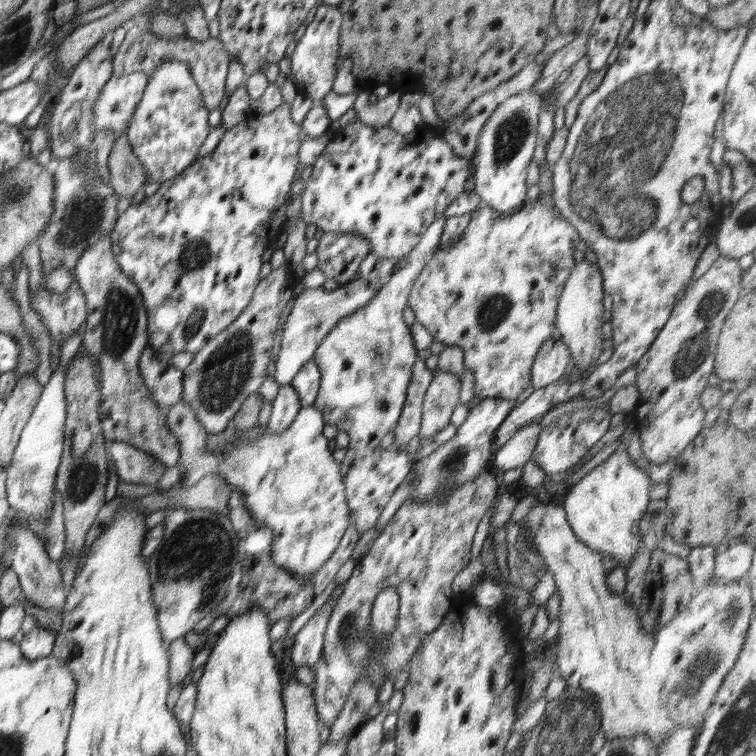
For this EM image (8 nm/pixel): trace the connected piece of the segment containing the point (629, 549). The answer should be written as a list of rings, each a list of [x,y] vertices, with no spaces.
[[[626,451],[613,453],[578,483],[565,488],[563,508],[573,534],[590,549],[616,558],[622,566],[629,566],[643,546],[638,523],[650,502],[651,484],[646,471],[640,469]]]

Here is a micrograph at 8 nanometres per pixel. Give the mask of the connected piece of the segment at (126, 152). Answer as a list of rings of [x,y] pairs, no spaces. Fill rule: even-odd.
[[[126,132],[118,136],[113,144],[108,158],[108,174],[109,184],[115,194],[124,198],[133,197],[145,186],[146,173],[144,174],[138,157],[133,154]]]

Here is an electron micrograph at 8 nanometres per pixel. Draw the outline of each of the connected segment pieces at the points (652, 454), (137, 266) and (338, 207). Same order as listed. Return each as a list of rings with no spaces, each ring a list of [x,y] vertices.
[[[718,257],[708,270],[693,280],[686,288],[682,300],[678,301],[666,324],[658,336],[639,360],[636,368],[635,385],[639,390],[637,406],[644,414],[644,421],[639,425],[640,440],[644,458],[654,464],[666,464],[675,458],[696,438],[707,425],[707,412],[701,407],[699,396],[706,388],[708,376],[714,370],[715,352],[725,319],[744,292],[741,285],[743,269],[738,260],[730,257]]]
[[[283,103],[271,112],[258,112],[258,116],[246,116],[240,124],[236,124],[224,133],[211,154],[204,157],[198,156],[182,173],[161,183],[153,196],[145,197],[140,203],[131,204],[117,218],[110,234],[111,249],[121,271],[139,288],[147,312],[147,344],[154,352],[168,357],[178,352],[197,353],[210,340],[228,328],[252,301],[257,284],[261,281],[258,274],[263,264],[262,254],[268,248],[275,247],[277,239],[284,231],[285,206],[292,199],[291,184],[295,181],[294,176],[298,170],[298,150],[304,135],[301,132],[301,125],[292,121],[291,106],[290,103]]]
[[[357,119],[354,123],[346,125],[343,129],[333,133],[332,140],[323,148],[322,154],[318,156],[318,159],[312,164],[313,170],[310,178],[308,179],[306,189],[301,195],[301,218],[307,224],[315,224],[317,228],[324,232],[345,232],[354,233],[360,235],[365,239],[368,239],[370,243],[370,253],[374,253],[383,259],[396,259],[397,262],[403,257],[409,254],[410,251],[420,242],[423,232],[432,224],[435,220],[444,216],[445,210],[449,204],[457,198],[459,194],[463,193],[464,184],[468,180],[468,176],[471,174],[472,161],[466,161],[460,156],[454,154],[452,147],[443,139],[442,128],[435,127],[423,123],[420,124],[417,130],[413,130],[410,134],[402,136],[395,130],[392,130],[389,125],[374,129],[362,121]]]

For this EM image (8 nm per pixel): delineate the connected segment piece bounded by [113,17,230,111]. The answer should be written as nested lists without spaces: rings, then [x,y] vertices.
[[[137,17],[124,24],[126,29],[126,38],[118,54],[113,60],[114,75],[126,75],[134,72],[145,72],[148,77],[154,72],[154,69],[166,61],[184,61],[190,65],[191,75],[194,83],[198,85],[202,93],[202,106],[209,111],[219,108],[220,103],[224,100],[226,90],[227,74],[230,66],[230,57],[222,45],[222,40],[214,38],[214,32],[218,32],[218,22],[210,21],[207,24],[208,31],[212,32],[212,38],[206,42],[198,42],[196,39],[170,39],[162,38],[150,33],[142,24],[143,18]]]

